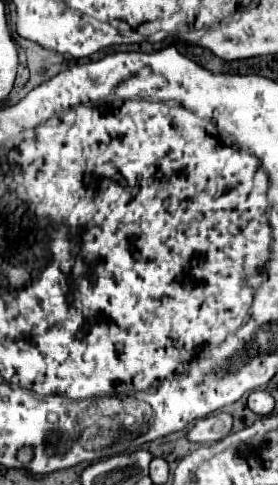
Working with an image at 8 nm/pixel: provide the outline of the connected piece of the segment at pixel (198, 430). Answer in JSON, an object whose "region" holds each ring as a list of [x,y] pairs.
{"region":[[[225,412],[197,420],[197,424],[187,432],[187,440],[195,444],[213,444],[231,432],[231,422],[233,418]]]}

